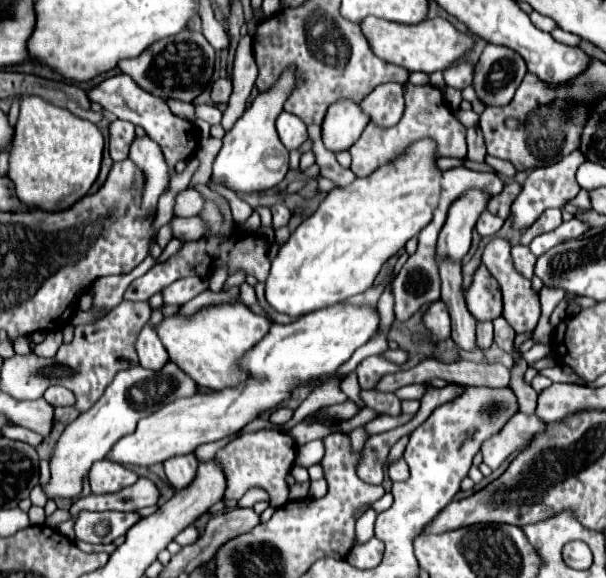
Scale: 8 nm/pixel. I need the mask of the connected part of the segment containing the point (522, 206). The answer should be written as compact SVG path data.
M577 150L577 152L571 152L569 156L565 156L563 160L559 160L557 164L531 170L529 178L525 180L525 184L521 188L521 194L517 196L517 200L513 202L513 208L511 208L513 228L519 230L523 226L531 226L541 216L541 212L545 212L547 208L563 208L569 200L573 200L577 196L577 192L581 190L581 186L575 180L575 172L585 160L587 158Z

